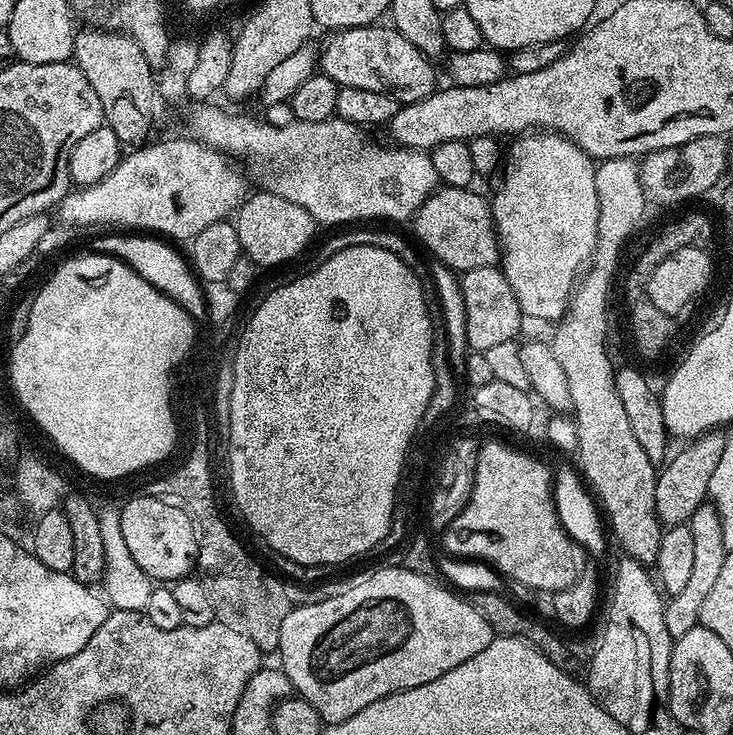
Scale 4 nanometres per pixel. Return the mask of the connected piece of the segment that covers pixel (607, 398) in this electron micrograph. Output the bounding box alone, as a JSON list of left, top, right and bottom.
[550,156,662,566]

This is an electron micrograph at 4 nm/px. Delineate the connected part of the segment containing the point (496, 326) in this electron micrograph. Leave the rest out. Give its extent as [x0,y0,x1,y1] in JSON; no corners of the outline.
[459,266,522,352]

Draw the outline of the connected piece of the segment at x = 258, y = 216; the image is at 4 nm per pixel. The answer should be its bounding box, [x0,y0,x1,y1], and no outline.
[234,190,314,269]

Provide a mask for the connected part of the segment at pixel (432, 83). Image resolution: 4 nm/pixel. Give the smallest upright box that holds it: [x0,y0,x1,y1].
[318,23,437,106]

